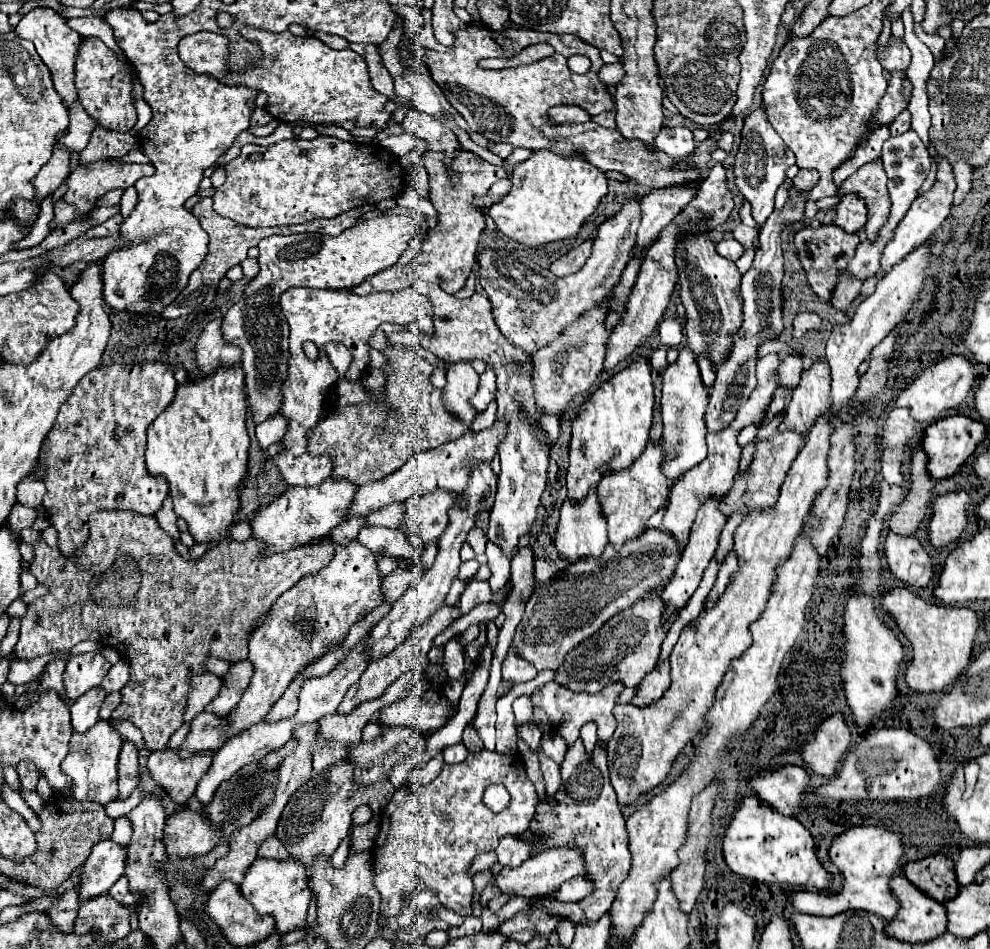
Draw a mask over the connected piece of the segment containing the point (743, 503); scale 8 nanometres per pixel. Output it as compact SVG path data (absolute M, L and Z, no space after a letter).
M784 430L784 432L778 432L776 438L766 438L766 440L758 440L756 442L756 452L754 452L754 458L748 466L746 472L742 474L736 474L734 478L734 486L728 490L726 498L722 500L722 512L726 516L732 516L734 512L738 510L746 510L752 512L756 508L770 508L774 506L776 498L778 498L778 492L780 492L780 484L784 482L784 476L786 472L790 470L798 450L804 446L804 436L794 432L794 430Z

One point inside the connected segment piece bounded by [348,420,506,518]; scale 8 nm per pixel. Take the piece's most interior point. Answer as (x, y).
(448, 466)

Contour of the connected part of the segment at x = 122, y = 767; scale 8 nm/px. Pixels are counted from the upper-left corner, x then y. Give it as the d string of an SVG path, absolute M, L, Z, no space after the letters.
M124 740L122 752L120 752L120 762L118 762L118 778L120 778L120 794L118 800L126 800L130 792L138 786L140 782L140 772L138 772L138 750L132 742Z

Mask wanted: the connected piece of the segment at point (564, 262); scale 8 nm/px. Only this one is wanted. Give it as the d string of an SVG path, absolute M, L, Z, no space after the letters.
M588 238L588 240L584 240L580 246L572 248L572 250L566 252L564 256L560 256L556 262L552 262L550 272L556 274L556 276L568 276L568 274L578 272L578 268L584 266L584 262L586 262L586 260L590 258L590 254L592 254L592 246L594 246L592 242L594 242L594 240Z

